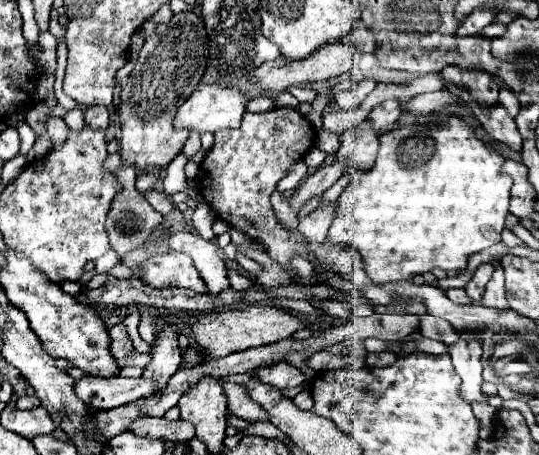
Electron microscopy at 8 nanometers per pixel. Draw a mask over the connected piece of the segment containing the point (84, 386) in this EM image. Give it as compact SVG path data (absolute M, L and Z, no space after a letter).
M84 377L76 381L76 393L78 397L96 411L114 409L120 405L126 405L130 401L150 397L154 389L154 381L146 381L146 377L138 379L124 379L124 377Z

